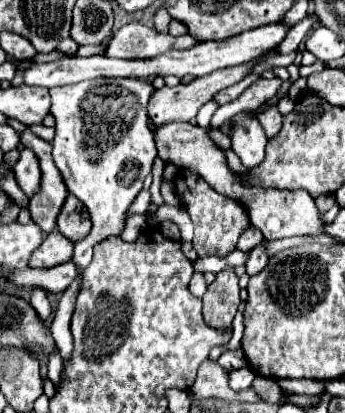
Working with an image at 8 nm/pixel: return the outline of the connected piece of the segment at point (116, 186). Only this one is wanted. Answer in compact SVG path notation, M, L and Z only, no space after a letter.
M136 77L126 79L92 79L74 85L52 87L50 113L56 119L56 135L52 141L52 157L68 193L78 197L90 213L92 231L74 245L78 271L90 263L92 247L104 237L120 237L126 225L126 215L142 189L144 177L152 169L156 145L148 129L146 105L154 87Z

